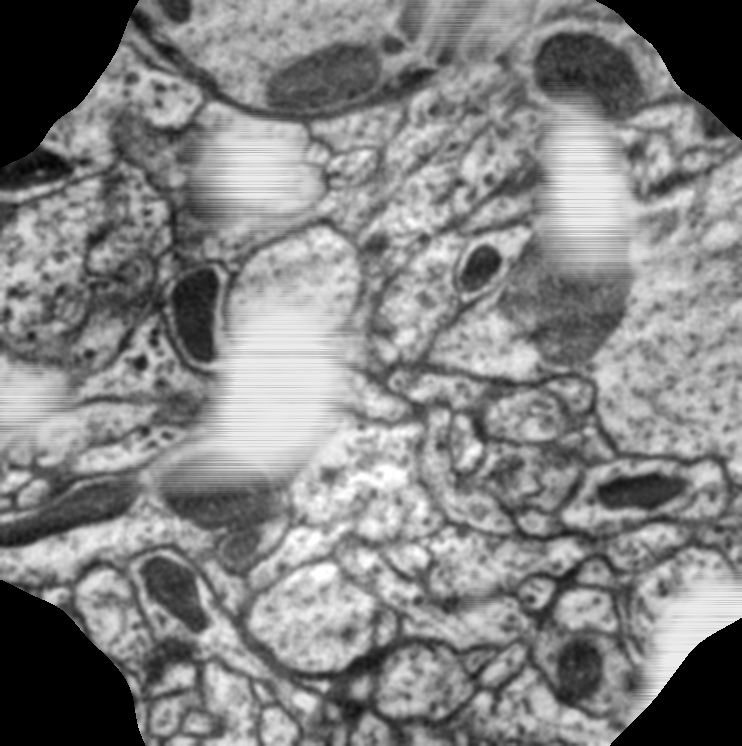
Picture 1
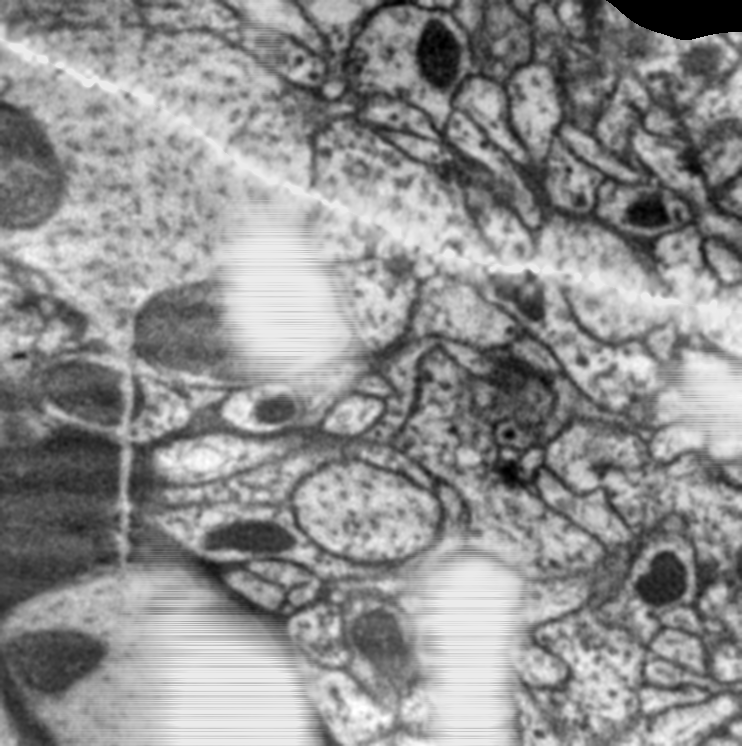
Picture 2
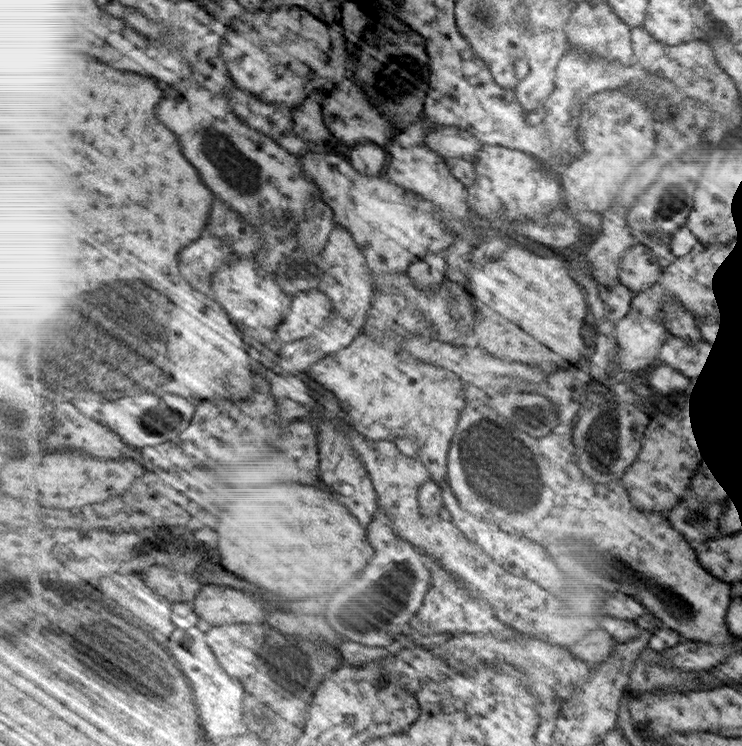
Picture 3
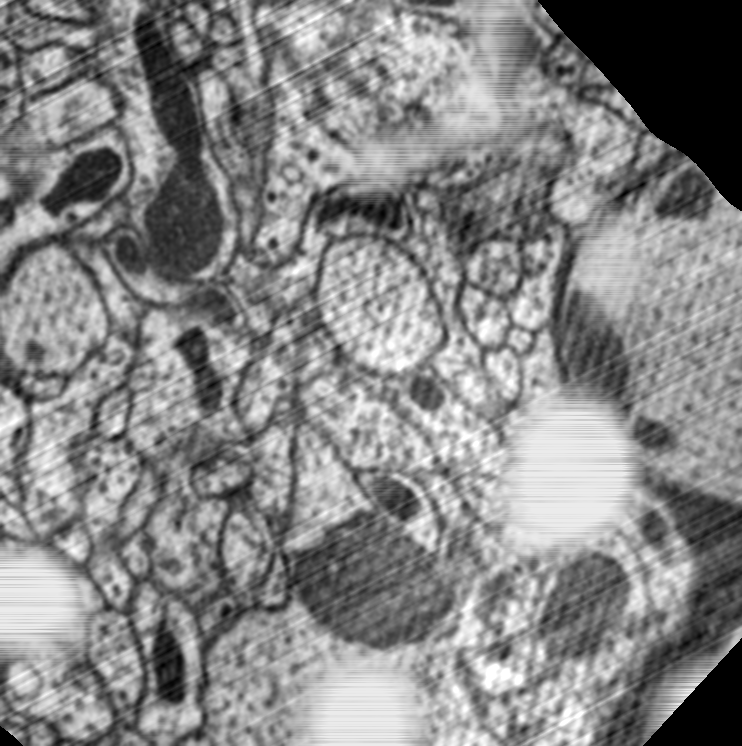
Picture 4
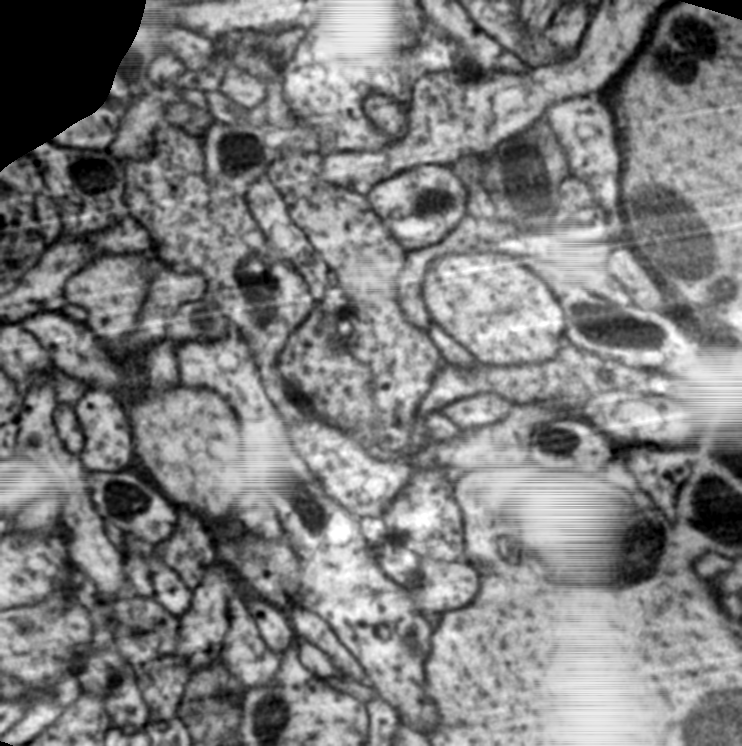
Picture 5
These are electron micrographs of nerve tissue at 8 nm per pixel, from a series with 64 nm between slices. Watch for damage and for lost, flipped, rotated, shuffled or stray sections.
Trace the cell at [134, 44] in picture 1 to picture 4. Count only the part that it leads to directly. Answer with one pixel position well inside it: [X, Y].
[650, 147]

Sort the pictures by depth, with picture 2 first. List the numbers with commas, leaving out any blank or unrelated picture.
2, 5, 3, 1, 4

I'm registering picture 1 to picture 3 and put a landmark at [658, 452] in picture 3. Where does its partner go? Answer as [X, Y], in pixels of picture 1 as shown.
[126, 625]

